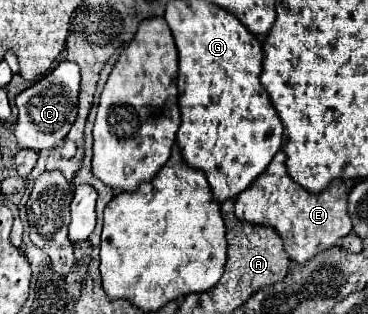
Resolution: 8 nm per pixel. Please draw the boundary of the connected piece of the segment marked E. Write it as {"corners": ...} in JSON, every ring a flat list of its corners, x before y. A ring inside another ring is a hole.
{"corners":[[280,151,266,171,236,197,234,213,238,221,250,221,254,225,272,227,284,241,284,251,290,261,304,265,314,255,334,245,352,231,352,221,348,217,348,189,344,181,332,181,322,193,308,193,304,187,294,183,286,173,286,155]]}

